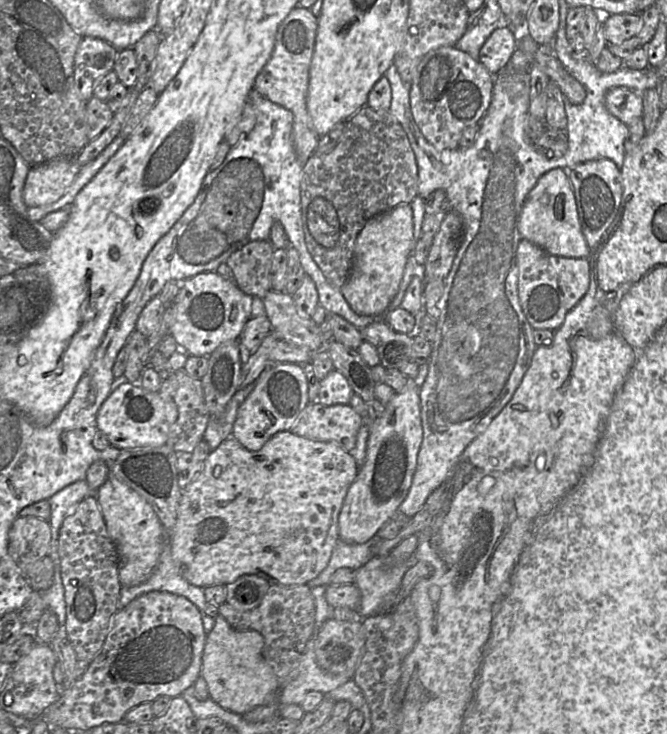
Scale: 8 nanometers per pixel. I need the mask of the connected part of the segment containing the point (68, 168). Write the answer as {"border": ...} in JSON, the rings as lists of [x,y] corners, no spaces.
{"border":[[[58,158],[30,167],[23,201],[27,207],[39,207],[57,201],[72,184],[81,166],[74,158]]]}

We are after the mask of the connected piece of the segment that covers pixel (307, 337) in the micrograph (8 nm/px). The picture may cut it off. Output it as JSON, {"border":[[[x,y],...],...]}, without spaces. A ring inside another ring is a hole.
{"border":[[[270,290],[262,299],[266,316],[270,321],[277,339],[284,339],[295,346],[306,347],[316,352],[325,347],[327,343],[322,340],[320,328],[311,318],[304,318],[299,315],[292,296],[285,292]]]}

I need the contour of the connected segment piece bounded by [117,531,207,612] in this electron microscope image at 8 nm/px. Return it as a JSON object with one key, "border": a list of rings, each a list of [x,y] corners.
{"border":[[[163,532],[163,550],[151,576],[144,583],[132,587],[122,587],[117,603],[121,610],[137,597],[151,592],[163,591],[183,596],[204,612],[207,601],[204,589],[190,584],[182,575],[180,567],[171,551],[170,537]]]}

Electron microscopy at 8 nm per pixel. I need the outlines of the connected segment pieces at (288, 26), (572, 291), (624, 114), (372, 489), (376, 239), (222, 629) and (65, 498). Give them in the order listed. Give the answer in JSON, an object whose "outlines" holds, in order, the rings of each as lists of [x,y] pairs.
{"outlines":[[[[299,5],[293,8],[280,23],[272,54],[254,81],[254,88],[264,98],[292,112],[294,118],[293,146],[302,165],[315,153],[320,138],[307,109],[309,69],[315,48],[317,22],[318,19],[310,9]]],[[[522,239],[517,247],[518,296],[523,312],[533,329],[556,331],[566,314],[574,308],[589,288],[590,263],[586,258],[568,258],[548,253]]],[[[619,86],[611,88],[605,95],[607,110],[627,126],[643,115],[641,94]]],[[[413,382],[395,393],[385,405],[383,414],[374,421],[369,421],[369,438],[366,458],[363,466],[351,484],[338,516],[339,540],[351,544],[362,544],[373,538],[383,524],[389,520],[398,506],[405,499],[410,488],[417,465],[417,457],[423,438],[419,387]]],[[[410,204],[399,205],[366,222],[354,244],[351,272],[340,288],[354,312],[363,316],[384,313],[398,292],[407,259],[413,249],[413,211]]],[[[221,615],[214,620],[214,627],[206,636],[200,674],[207,683],[209,698],[222,708],[240,715],[257,706],[278,704],[279,682],[263,658],[261,634],[254,630],[235,630]]],[[[79,480],[65,487],[48,499],[51,508],[49,524],[51,527],[51,545],[49,556],[53,562],[59,560],[58,537],[64,519],[71,514],[76,506],[85,498],[94,496],[86,480]]]]}

